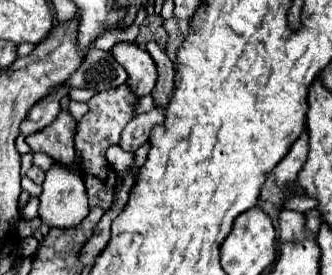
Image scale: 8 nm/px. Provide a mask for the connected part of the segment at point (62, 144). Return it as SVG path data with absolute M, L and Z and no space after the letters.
M59 112L59 116L33 136L27 136L27 144L33 152L43 152L63 166L71 166L75 160L75 120L69 112Z

